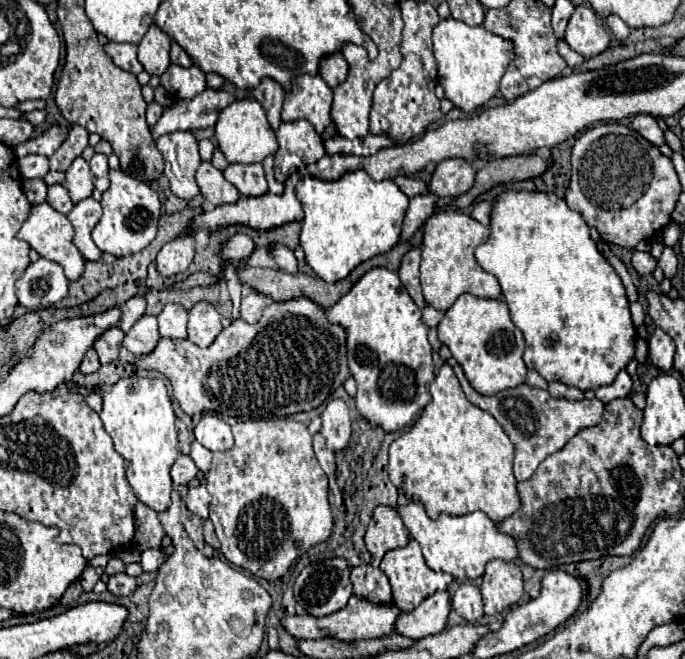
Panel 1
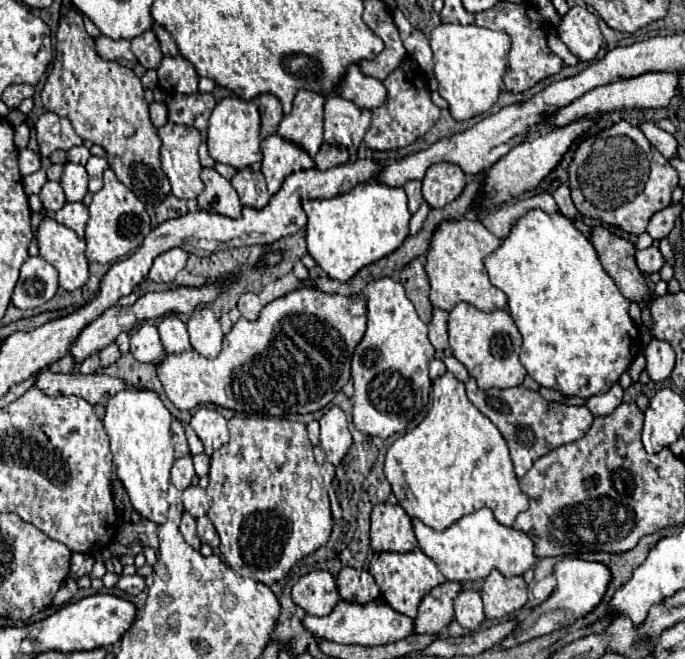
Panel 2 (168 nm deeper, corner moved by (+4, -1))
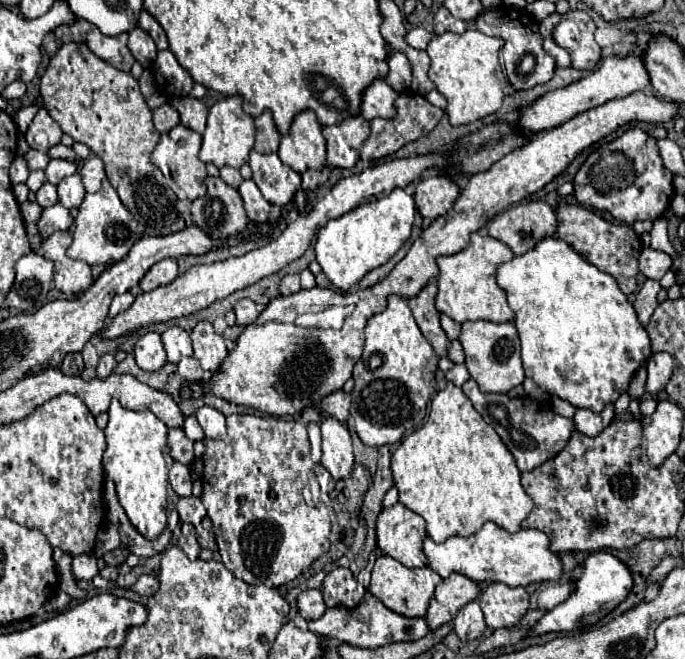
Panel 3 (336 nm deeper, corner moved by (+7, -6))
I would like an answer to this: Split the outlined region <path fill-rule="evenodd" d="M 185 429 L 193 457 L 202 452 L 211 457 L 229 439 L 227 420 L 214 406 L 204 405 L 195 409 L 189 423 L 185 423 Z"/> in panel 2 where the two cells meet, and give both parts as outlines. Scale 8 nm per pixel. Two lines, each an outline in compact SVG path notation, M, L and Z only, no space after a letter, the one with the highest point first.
M204 405L195 409L189 423L196 431L197 438L202 441L208 457L227 444L229 439L227 420L214 406Z
M185 423L185 429L191 455L194 457L197 454L202 454L202 452L204 453L204 445L202 444L200 438L197 438L196 431L193 430L192 425L190 425L190 423Z

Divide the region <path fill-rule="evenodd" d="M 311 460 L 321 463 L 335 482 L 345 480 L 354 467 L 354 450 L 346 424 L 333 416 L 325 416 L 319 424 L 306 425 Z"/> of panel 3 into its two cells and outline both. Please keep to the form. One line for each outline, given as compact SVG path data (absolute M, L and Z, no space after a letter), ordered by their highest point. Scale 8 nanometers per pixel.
M325 416L319 424L322 435L321 465L335 482L349 478L354 467L354 450L346 424L333 416Z
M311 422L309 425L307 424L306 427L310 442L311 460L313 460L314 463L319 463L322 456L322 435L320 424Z

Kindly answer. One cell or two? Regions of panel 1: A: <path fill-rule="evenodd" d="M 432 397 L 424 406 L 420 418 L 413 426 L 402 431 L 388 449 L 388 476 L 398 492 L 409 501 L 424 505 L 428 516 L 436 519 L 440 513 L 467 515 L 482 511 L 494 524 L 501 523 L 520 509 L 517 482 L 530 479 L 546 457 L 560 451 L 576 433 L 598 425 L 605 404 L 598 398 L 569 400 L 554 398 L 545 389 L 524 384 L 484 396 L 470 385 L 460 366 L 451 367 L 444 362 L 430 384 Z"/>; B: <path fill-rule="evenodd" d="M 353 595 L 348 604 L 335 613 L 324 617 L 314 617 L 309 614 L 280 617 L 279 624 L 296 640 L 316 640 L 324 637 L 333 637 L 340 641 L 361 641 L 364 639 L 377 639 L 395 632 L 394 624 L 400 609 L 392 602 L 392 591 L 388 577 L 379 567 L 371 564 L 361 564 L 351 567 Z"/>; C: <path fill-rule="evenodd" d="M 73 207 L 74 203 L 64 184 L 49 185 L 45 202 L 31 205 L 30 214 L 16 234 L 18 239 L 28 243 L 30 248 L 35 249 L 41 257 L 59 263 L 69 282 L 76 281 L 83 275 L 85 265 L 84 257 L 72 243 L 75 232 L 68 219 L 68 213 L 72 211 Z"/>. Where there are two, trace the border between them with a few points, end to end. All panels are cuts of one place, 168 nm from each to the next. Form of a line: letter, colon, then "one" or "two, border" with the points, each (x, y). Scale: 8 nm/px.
A: two, border (453, 368), (463, 394), (497, 422), (513, 445), (512, 474), (517, 481)
B: two, border (353, 595), (362, 596), (373, 602), (391, 602)
C: two, border (44, 202), (47, 202), (67, 216)

